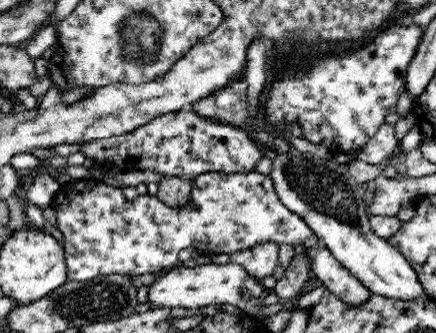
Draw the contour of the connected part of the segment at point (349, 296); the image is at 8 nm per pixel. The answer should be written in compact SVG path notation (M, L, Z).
M208 172L192 181L190 200L178 208L164 204L154 195L138 195L133 200L124 197L122 187L98 184L88 190L68 190L66 185L56 193L50 206L53 207L57 228L64 236L64 253L68 278L73 281L87 281L100 275L152 274L164 268L172 269L179 265L178 252L186 248L194 248L199 254L234 254L250 249L258 244L274 242L275 244L304 245L306 257L312 263L312 273L323 282L327 292L335 294L347 305L360 308L370 298L368 290L350 271L341 265L332 252L325 248L315 236L314 231L306 225L306 221L291 211L278 198L274 189L274 181L268 175L256 172L248 174L226 174L224 172Z

